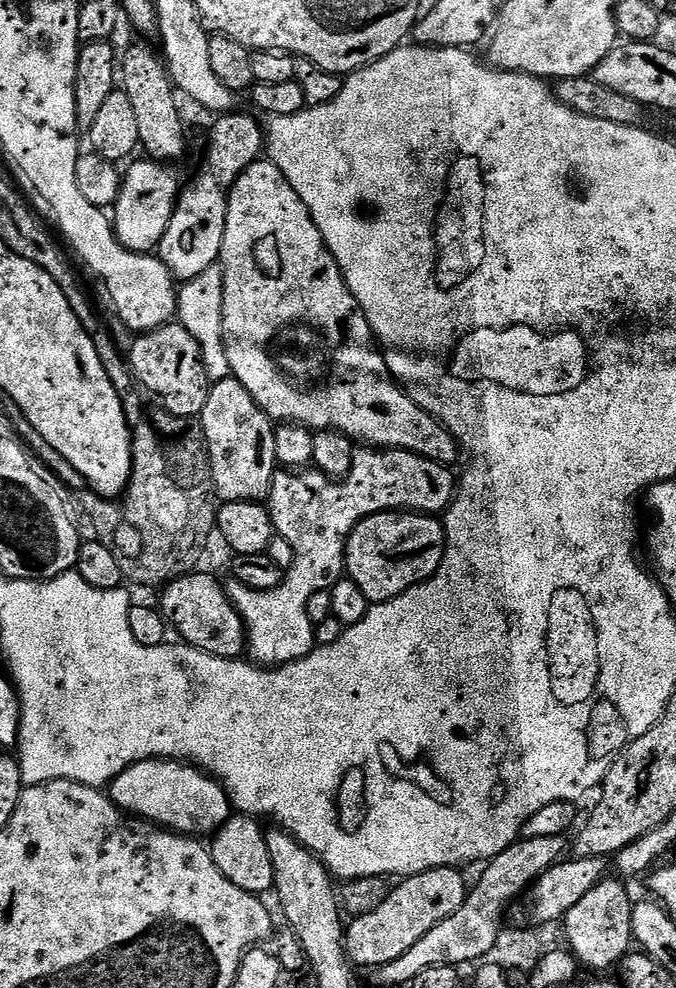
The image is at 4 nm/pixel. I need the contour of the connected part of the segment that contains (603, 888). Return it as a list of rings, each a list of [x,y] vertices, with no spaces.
[[[605,878],[600,880],[594,890],[589,890],[582,897],[582,902],[570,910],[562,921],[562,929],[568,935],[567,947],[585,969],[593,968],[596,972],[604,972],[621,963],[629,955],[634,944],[632,935],[632,909],[634,899],[628,893],[623,879]]]

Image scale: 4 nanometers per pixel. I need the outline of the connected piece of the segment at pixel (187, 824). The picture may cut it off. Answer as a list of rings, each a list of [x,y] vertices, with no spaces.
[[[143,760],[132,764],[110,785],[112,801],[125,813],[131,814],[141,820],[150,820],[161,828],[179,832],[189,838],[211,837],[234,814],[231,799],[224,785],[207,772],[193,766],[188,762],[178,760]]]

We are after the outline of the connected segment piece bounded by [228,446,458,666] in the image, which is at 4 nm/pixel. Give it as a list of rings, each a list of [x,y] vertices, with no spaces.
[[[364,446],[357,451],[354,458],[354,466],[350,470],[350,474],[343,480],[334,480],[331,476],[326,475],[325,472],[319,470],[280,470],[277,471],[276,477],[272,479],[272,490],[266,500],[266,507],[269,512],[272,513],[272,524],[276,527],[276,536],[281,540],[290,542],[290,546],[294,550],[296,555],[296,561],[292,568],[287,569],[284,577],[284,583],[280,584],[274,590],[269,592],[259,592],[258,590],[250,590],[243,586],[232,586],[228,588],[228,597],[232,599],[232,604],[235,605],[240,612],[240,616],[244,619],[244,625],[248,630],[248,647],[246,649],[247,655],[251,657],[257,665],[260,666],[279,666],[281,664],[289,664],[295,660],[301,660],[306,658],[312,652],[312,649],[317,647],[316,643],[316,625],[313,624],[310,618],[310,598],[314,598],[314,594],[319,592],[326,592],[331,590],[336,583],[338,583],[345,575],[346,569],[344,567],[344,555],[348,549],[348,539],[350,534],[364,521],[366,518],[370,518],[374,514],[379,512],[398,512],[401,510],[407,510],[409,512],[423,512],[425,514],[444,514],[448,509],[452,507],[452,502],[456,498],[458,491],[458,476],[457,473],[452,473],[453,469],[447,464],[439,464],[434,462],[430,458],[425,456],[419,456],[413,452],[407,452],[401,448],[385,448],[383,450],[377,450],[371,446]]]

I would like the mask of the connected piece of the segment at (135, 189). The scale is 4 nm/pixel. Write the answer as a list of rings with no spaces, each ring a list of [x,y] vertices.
[[[151,158],[143,159],[128,173],[123,173],[120,194],[114,205],[114,227],[116,237],[129,250],[148,254],[159,249],[166,234],[166,226],[170,226],[170,218],[176,209],[176,197],[182,191],[182,184],[181,181],[176,181],[175,174],[168,169],[171,167]]]

